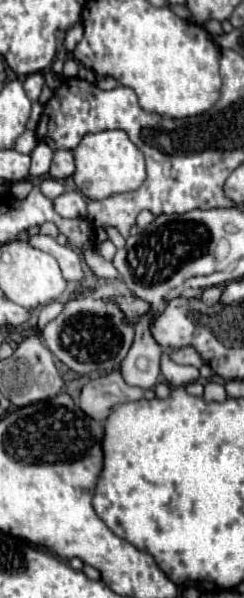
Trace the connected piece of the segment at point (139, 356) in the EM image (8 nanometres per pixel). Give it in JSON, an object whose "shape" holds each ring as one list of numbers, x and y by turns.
{"shape":[[140,318,136,328,136,340,128,356,122,360,122,376,130,386,154,388,160,376,160,354,162,346,154,342,148,330,150,318]]}

